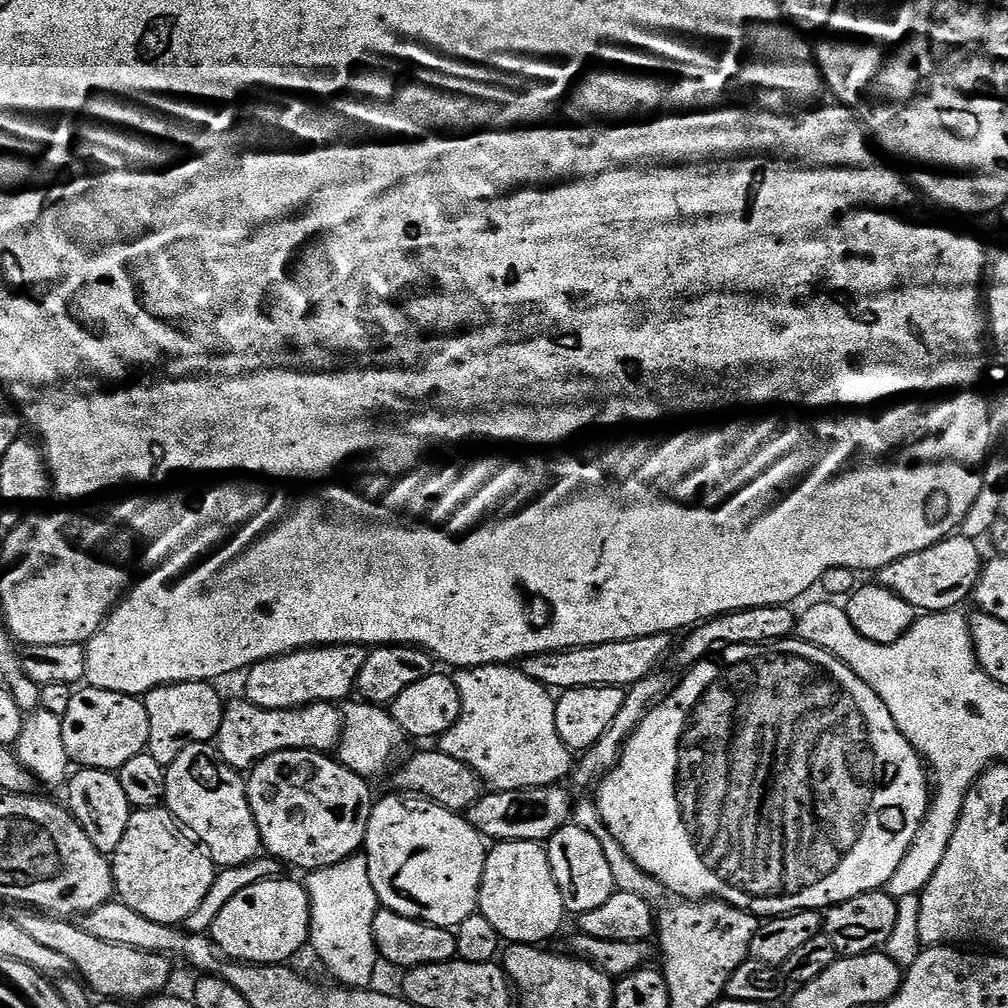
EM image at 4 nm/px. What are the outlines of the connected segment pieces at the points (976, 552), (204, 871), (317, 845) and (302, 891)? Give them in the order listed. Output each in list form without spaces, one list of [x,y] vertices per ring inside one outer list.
[[[953,534],[947,540],[938,542],[930,550],[902,558],[890,566],[880,569],[878,583],[881,588],[898,594],[920,614],[950,612],[959,609],[960,604],[969,603],[975,593],[976,584],[984,571],[985,557],[980,557],[981,545],[959,534]]]
[[[164,806],[137,808],[133,811],[118,850],[111,853],[110,863],[114,892],[120,903],[130,906],[130,910],[138,910],[138,914],[154,922],[173,926],[183,925],[190,914],[194,914],[194,910],[202,906],[202,900],[210,894],[210,886],[214,886],[218,875],[216,864],[204,851],[204,845],[188,829],[183,828],[174,818],[174,814]]]
[[[290,750],[289,752],[279,752],[273,756],[268,756],[265,760],[253,767],[246,776],[246,787],[248,790],[248,801],[250,802],[250,810],[256,819],[256,825],[260,831],[260,842],[263,851],[269,857],[280,861],[281,865],[288,866],[293,864],[296,868],[301,868],[304,874],[309,872],[318,872],[323,868],[329,868],[342,862],[349,860],[351,856],[357,855],[364,847],[364,839],[366,838],[366,830],[370,822],[370,814],[372,813],[372,805],[374,803],[374,795],[368,789],[369,781],[365,777],[354,774],[346,766],[342,766],[339,759],[333,758],[331,755],[322,752],[308,752],[306,750]]]
[[[273,878],[254,886],[246,886],[242,894],[234,894],[218,918],[214,918],[210,939],[221,957],[242,964],[287,965],[309,943],[312,915],[307,887],[296,880]]]

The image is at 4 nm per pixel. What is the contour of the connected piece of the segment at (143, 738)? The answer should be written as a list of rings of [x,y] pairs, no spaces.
[[[91,686],[81,687],[69,696],[72,697],[62,711],[62,743],[73,765],[119,773],[130,758],[145,752],[150,738],[150,718],[143,699]]]

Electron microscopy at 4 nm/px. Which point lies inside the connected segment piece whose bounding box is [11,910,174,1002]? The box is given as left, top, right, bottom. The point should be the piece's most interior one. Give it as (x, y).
(125, 974)

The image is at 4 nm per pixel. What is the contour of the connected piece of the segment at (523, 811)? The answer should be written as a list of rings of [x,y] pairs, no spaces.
[[[564,786],[529,788],[526,792],[489,791],[466,813],[468,823],[492,842],[546,842],[573,819],[572,800]]]

